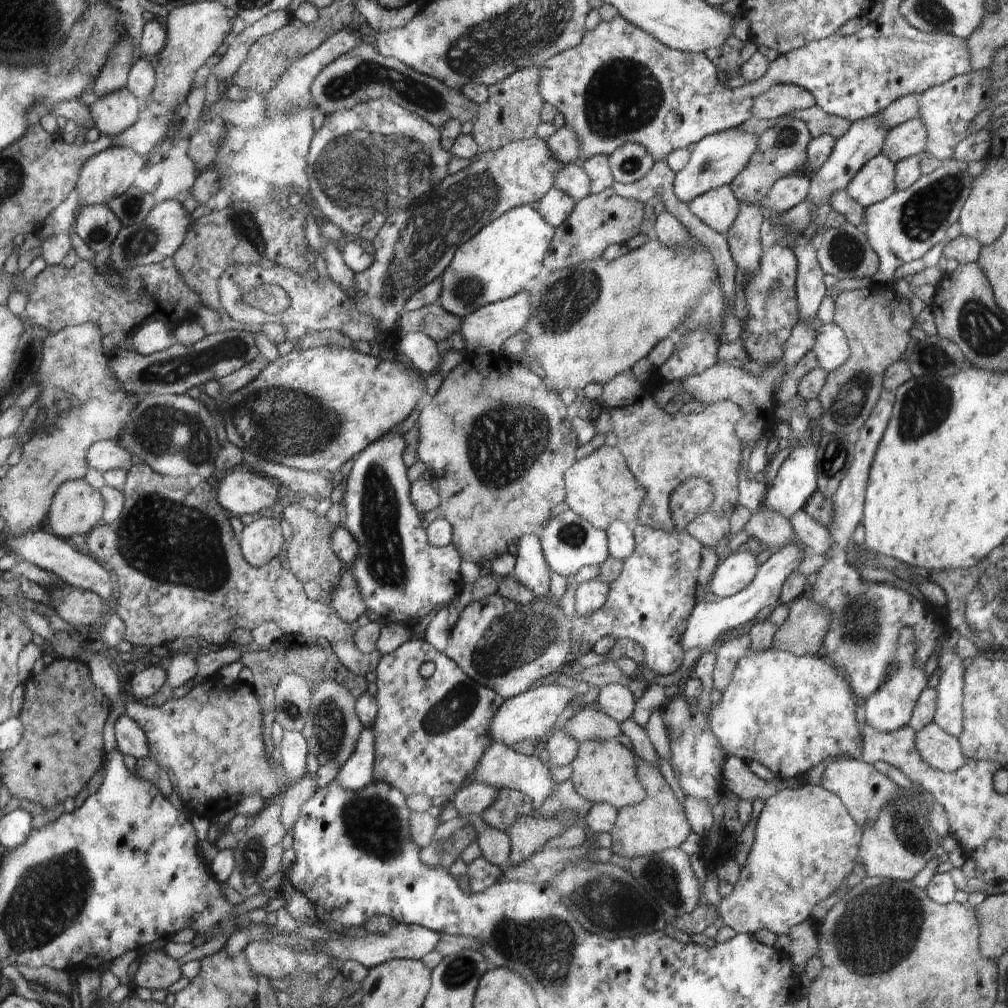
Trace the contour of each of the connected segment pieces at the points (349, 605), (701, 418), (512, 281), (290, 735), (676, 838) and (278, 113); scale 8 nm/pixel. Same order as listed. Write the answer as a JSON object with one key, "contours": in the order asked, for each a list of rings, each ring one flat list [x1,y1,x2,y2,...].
{"contours":[[[350,566,344,569,340,582,334,589,330,604,343,621,354,622,368,611,358,581,350,570]],[[620,373,603,384,600,404,611,416,612,432,619,438,616,445,626,457,632,472,640,476,640,484,648,488,648,500,640,509,635,523,648,525,671,533,676,530,672,522,669,500,676,487,684,479,705,478,714,489,714,500,710,508,691,520,685,530,704,546,715,548,728,532,728,520,738,504,738,462,740,442,734,434,736,420,743,418,743,409,729,399,711,400,701,412,683,414,680,411,668,414,654,401,654,393,663,380,657,373,642,387,627,373]],[[530,205,514,207,487,224,455,252,450,266,440,276,442,288,438,304,454,316,463,318,471,315,474,311,478,311,479,308,518,295,519,292,528,291,531,288,532,280,536,278,536,274,542,268,542,260,550,252,554,236,555,229,540,212,531,208]],[[284,731,276,755,279,764,288,772,289,784,300,780,306,772,306,755,309,753,307,740,301,732]],[[640,759,639,780,647,789,647,798,631,807,621,807,609,832,614,853,632,859,645,854,658,856,667,848,679,847,690,834,690,824,689,820,686,820,684,806,680,804,657,766]],[[350,25,343,28,342,31,335,32,316,51,312,51,308,56,292,64,284,72,284,76,280,78,276,88,266,95,269,106,267,115,269,118,265,125,245,129,228,125,227,123,223,124,227,128,227,140,219,152,217,161,212,164,212,167,216,167,221,174,221,178,217,179,221,184,221,188,228,186,228,184,234,186,234,198,250,203,255,207,262,206,272,200,272,186,278,186,278,188,288,188,290,186,290,192,298,192,304,199,309,198,308,175,306,172,307,154,309,153,313,134,315,133,312,127,314,102,311,95,311,86,323,68,326,68,326,66,334,62,339,56,346,54,360,44,362,44,362,35,357,25]]]}

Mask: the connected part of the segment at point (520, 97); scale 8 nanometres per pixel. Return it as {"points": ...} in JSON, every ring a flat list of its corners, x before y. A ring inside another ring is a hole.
{"points":[[539,66,524,67,507,76,502,82,488,87,488,100,479,104,479,116,473,121,472,136,476,139,480,152,496,150,506,143,536,136,544,104,537,89,539,76]]}

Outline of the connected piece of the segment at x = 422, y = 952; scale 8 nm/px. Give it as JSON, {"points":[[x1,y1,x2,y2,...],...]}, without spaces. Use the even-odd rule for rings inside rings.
{"points":[[398,923,390,932,382,934,368,933,366,938,345,938,338,941,320,940,319,945,333,957,338,957,340,960,357,960,365,967,372,968,376,965,385,963,392,959,412,959,422,960,424,956,435,950,440,944,441,934,421,927,417,924]]}

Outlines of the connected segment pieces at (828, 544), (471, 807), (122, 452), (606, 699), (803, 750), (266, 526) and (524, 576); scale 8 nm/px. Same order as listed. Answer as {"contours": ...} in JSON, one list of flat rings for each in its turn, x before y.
{"contours":[[[804,509,795,512,789,521,804,549,810,548,819,555,829,554,833,546,831,532,819,525]],[[468,783,460,787,455,795,452,795,449,803,466,817,480,816,495,801,498,789,486,783]],[[117,440,98,441,87,452,87,463,96,471,105,473,112,469,128,470,135,458]],[[613,683,601,687,595,705,622,724,634,714,635,701,630,688]],[[774,648,750,651,739,660,731,683,722,691,720,702,709,710,710,724,728,755,748,763,760,762,780,779,802,779,803,775,826,760,828,756,842,756,862,760,863,740,860,739,855,697,848,680,828,659,820,655,793,655]],[[262,516,244,526,240,533,244,556,248,564,256,567,264,566,276,557,284,542,280,520,276,517]],[[535,534,522,536,517,550,513,578,531,588,536,599,550,599,551,570,539,537]]]}

